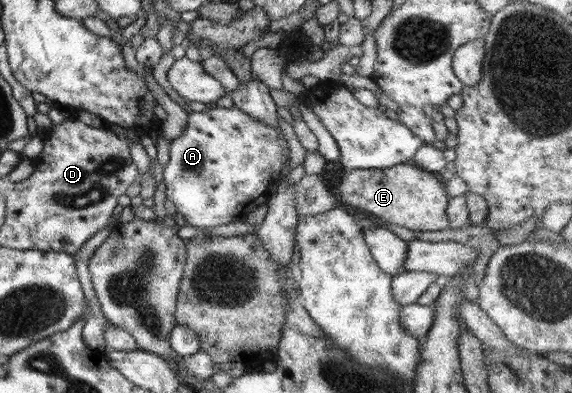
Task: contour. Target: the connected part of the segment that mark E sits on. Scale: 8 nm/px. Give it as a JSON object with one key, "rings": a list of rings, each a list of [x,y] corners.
{"rings":[[[407,162],[390,168],[346,170],[333,193],[340,206],[347,210],[361,210],[375,219],[399,224],[408,230],[436,232],[449,227],[446,182],[437,174],[426,172]]]}

